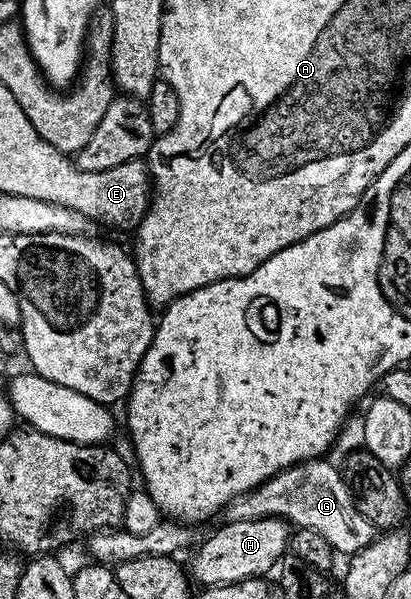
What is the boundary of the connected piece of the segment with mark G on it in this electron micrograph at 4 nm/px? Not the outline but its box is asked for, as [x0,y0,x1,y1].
[225,459,377,555]

